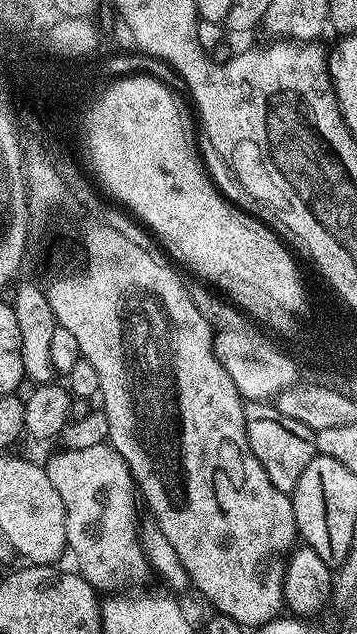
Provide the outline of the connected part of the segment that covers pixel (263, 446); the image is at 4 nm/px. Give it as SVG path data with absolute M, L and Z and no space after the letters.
M245 401L244 406L245 430L255 459L259 459L263 471L267 471L267 479L271 479L271 483L275 487L279 487L279 491L292 494L293 489L299 483L299 475L303 475L303 471L307 471L307 467L313 462L313 458L318 456L315 430L299 423L299 419L287 419L287 415L283 415L277 410L276 404L269 401Z

